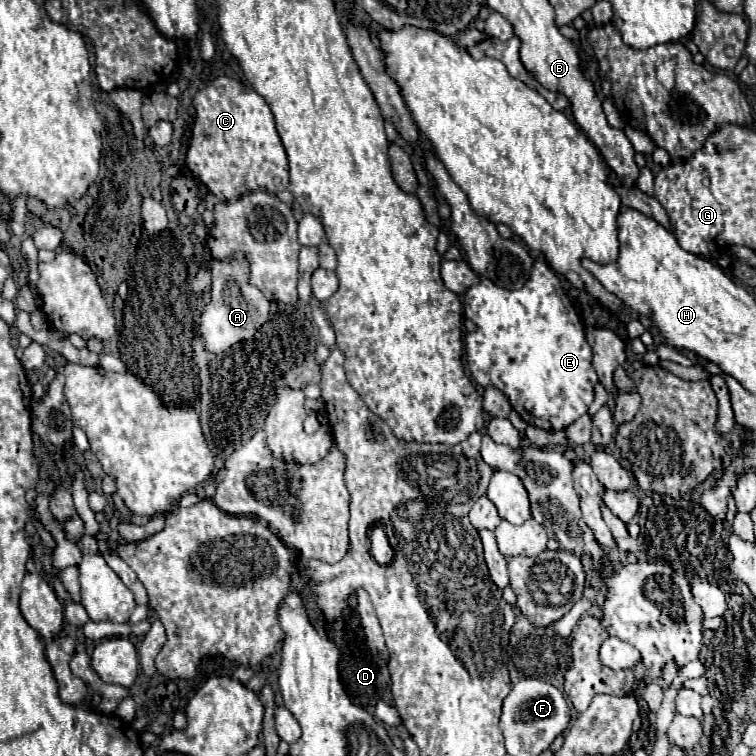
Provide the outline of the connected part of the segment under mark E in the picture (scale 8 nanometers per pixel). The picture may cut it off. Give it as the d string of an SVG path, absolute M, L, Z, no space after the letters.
M535 260L533 274L521 290L505 290L489 282L489 278L481 278L477 286L465 292L463 306L465 316L477 324L477 330L465 336L465 348L469 372L481 388L499 388L527 424L543 430L563 430L581 414L587 414L593 402L593 386L597 384L597 374L591 364L591 346L585 340L583 322L571 298L561 288L559 276L545 262Z

